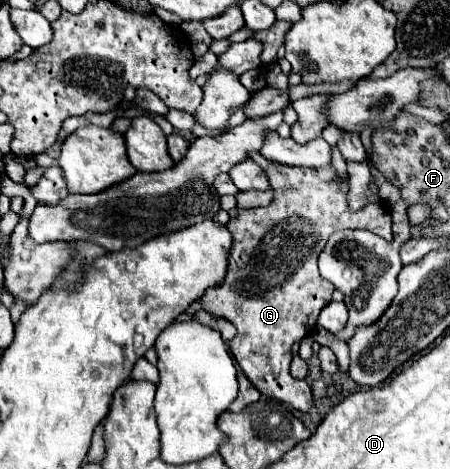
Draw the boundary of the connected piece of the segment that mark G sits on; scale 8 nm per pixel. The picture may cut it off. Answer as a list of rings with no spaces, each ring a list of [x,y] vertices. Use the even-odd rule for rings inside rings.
[[[250,153],[250,159],[268,171],[274,201],[268,207],[240,211],[236,219],[230,219],[228,229],[234,243],[226,279],[220,287],[208,289],[200,301],[206,311],[228,319],[238,329],[230,351],[254,387],[262,395],[306,413],[312,407],[312,391],[306,381],[290,375],[292,345],[312,333],[318,313],[334,293],[332,283],[320,277],[316,259],[338,229],[368,229],[392,241],[392,217],[378,197],[374,179],[370,181],[370,201],[360,211],[352,211],[346,203],[348,181],[340,179],[332,165],[326,169],[274,165],[260,153]]]

